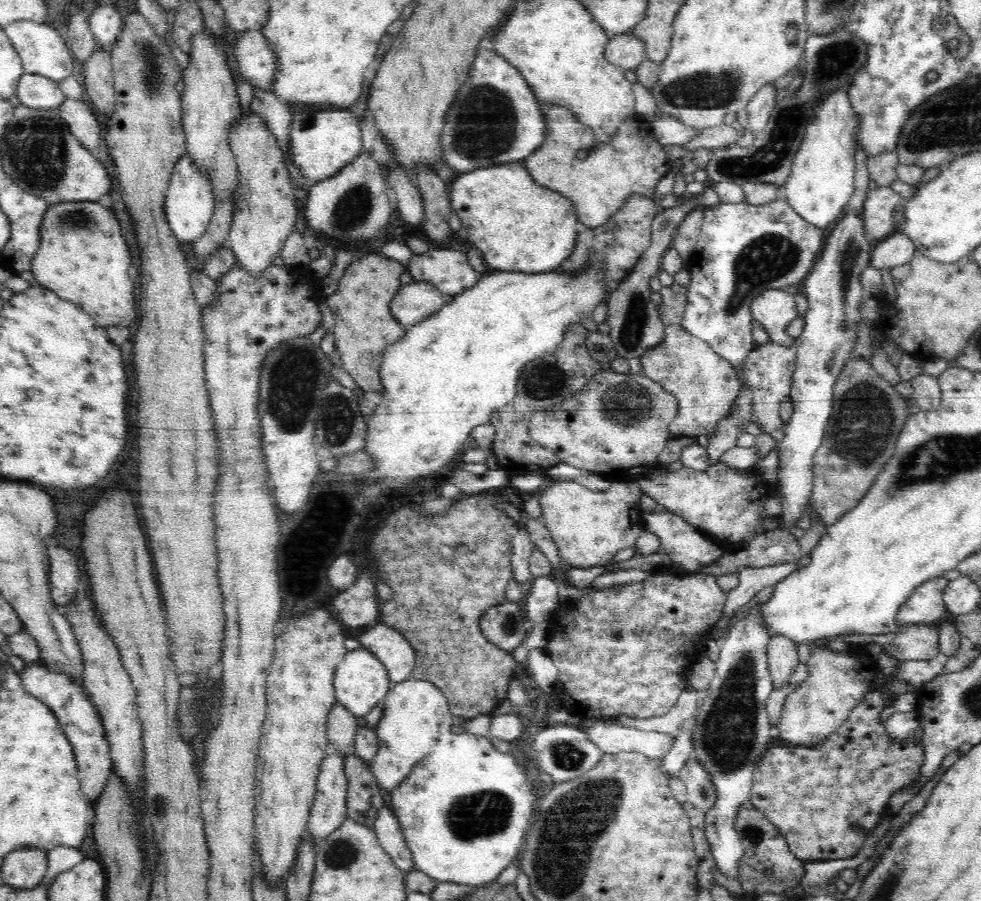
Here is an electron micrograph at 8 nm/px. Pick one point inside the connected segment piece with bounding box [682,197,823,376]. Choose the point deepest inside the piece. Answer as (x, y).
(743, 250)

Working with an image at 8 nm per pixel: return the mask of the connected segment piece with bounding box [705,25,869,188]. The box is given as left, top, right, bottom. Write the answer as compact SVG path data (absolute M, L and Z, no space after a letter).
M844 25L824 36L811 34L803 54L802 84L792 95L777 103L764 132L755 137L752 146L742 148L734 143L712 150L712 156L705 164L709 182L730 182L740 186L747 183L774 184L782 188L788 181L792 161L806 136L804 132L808 122L814 118L822 98L836 90L847 90L856 76L856 70L866 64L868 48L856 33Z

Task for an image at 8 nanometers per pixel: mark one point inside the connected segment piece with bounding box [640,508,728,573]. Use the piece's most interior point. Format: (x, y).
(688, 549)

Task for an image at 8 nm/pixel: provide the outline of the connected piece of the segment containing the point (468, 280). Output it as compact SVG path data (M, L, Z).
M448 247L413 254L408 270L414 281L432 283L440 292L453 297L472 288L482 277L468 263L466 253Z

